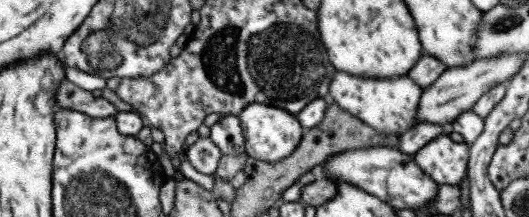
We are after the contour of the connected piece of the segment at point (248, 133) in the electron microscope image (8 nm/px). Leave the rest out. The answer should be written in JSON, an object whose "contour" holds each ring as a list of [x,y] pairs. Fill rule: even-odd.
{"contour":[[[249,104],[240,114],[242,128],[245,132],[245,152],[248,157],[266,162],[278,162],[290,156],[299,145],[304,133],[303,126],[295,115],[281,108],[272,108],[266,104]]]}

